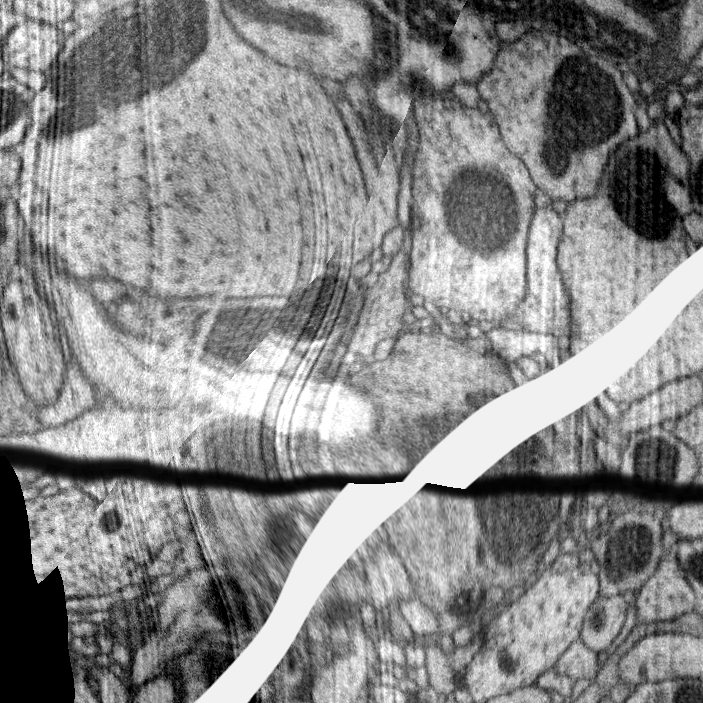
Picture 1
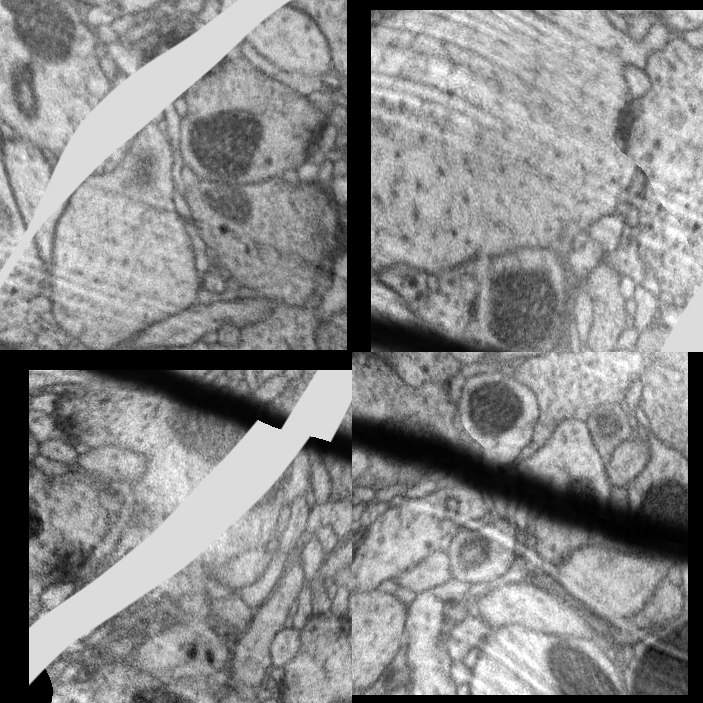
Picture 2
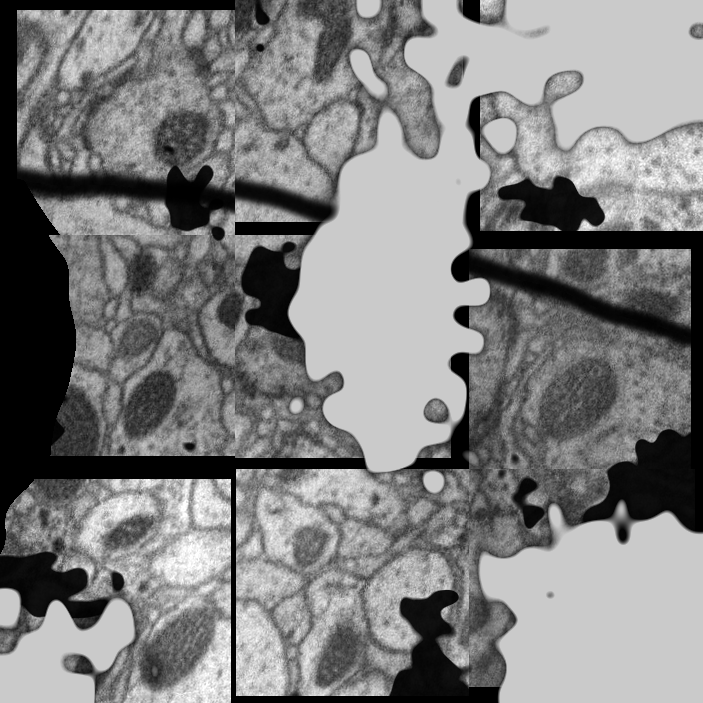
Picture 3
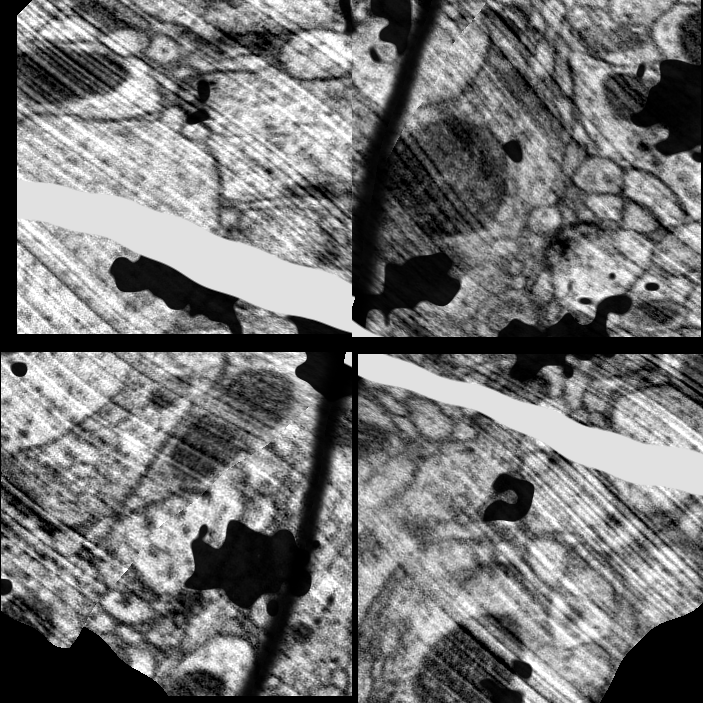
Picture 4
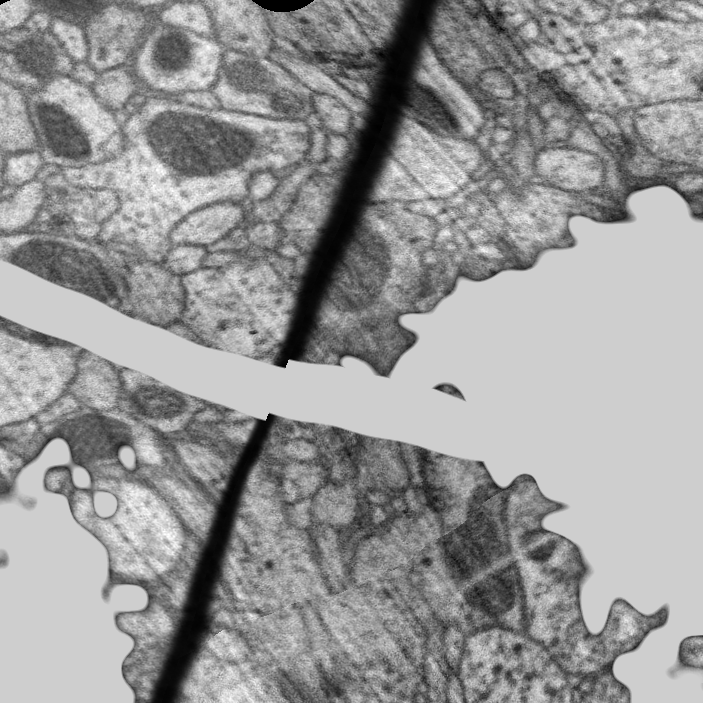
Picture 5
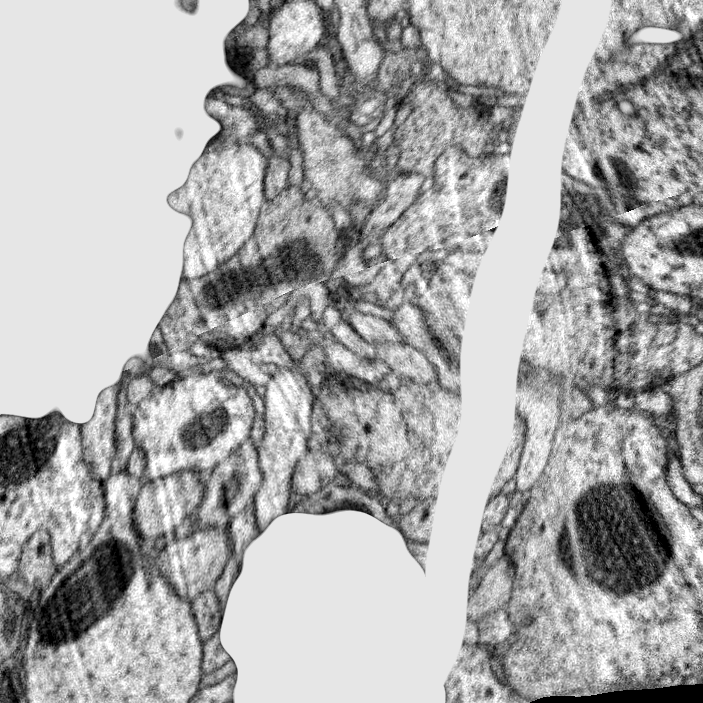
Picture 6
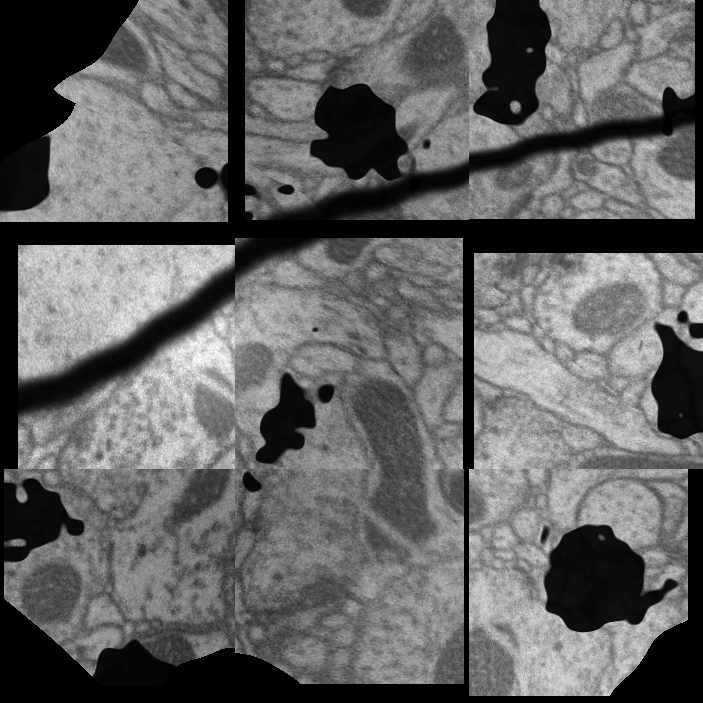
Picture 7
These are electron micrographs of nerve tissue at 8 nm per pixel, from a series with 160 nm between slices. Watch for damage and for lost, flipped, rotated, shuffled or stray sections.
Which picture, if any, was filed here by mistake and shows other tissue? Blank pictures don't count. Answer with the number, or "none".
none

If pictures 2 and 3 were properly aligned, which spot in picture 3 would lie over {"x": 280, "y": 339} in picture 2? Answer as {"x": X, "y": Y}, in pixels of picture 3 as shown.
{"x": 126, "y": 252}

